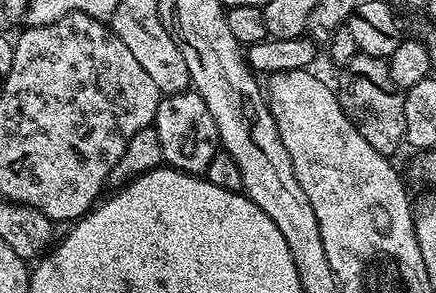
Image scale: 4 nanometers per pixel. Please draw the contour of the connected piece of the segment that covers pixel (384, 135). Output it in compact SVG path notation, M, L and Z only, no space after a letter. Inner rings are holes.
M358 53L340 74L341 80L335 83L335 90L337 99L341 102L342 109L345 110L345 116L352 121L355 129L359 129L363 141L367 141L367 145L371 145L371 149L390 157L396 156L396 151L405 143L405 121L403 119L405 91L399 85L395 85L388 62Z

